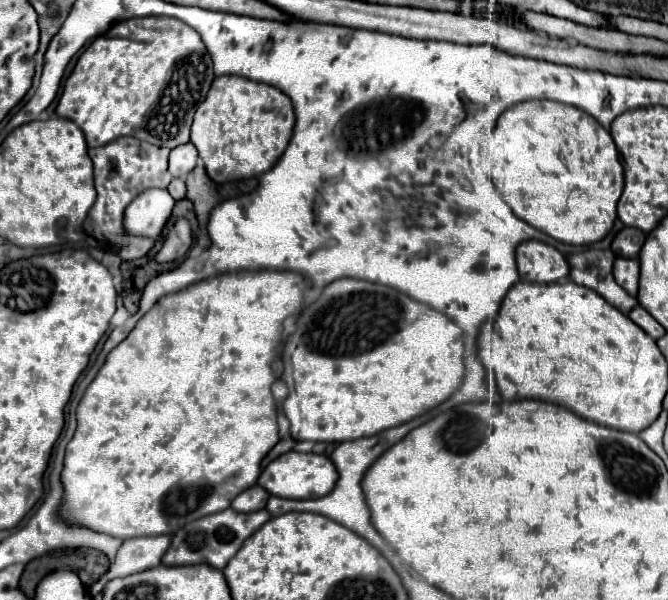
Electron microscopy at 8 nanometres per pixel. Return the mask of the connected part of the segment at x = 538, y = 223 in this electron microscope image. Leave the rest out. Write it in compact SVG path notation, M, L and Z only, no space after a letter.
M530 100L512 106L500 114L492 132L482 134L478 142L468 146L466 160L474 176L484 176L494 182L498 196L520 220L560 242L576 246L598 242L616 220L616 202L624 186L618 150L610 132L584 110L552 100Z

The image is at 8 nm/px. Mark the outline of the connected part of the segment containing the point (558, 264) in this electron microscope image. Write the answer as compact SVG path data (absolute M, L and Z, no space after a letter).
M526 240L518 244L516 266L520 280L526 282L548 284L568 276L566 258L556 248L538 240Z

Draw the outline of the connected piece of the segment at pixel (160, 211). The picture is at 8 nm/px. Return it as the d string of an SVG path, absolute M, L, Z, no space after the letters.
M152 188L142 192L124 212L122 226L126 236L158 240L164 224L172 214L174 204L174 198L166 190Z

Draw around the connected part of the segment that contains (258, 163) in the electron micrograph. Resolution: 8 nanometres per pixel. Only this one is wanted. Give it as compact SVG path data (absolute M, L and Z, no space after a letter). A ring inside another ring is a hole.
M220 76L194 114L190 140L204 160L208 176L222 184L270 170L288 148L292 134L294 110L284 92L240 76Z

